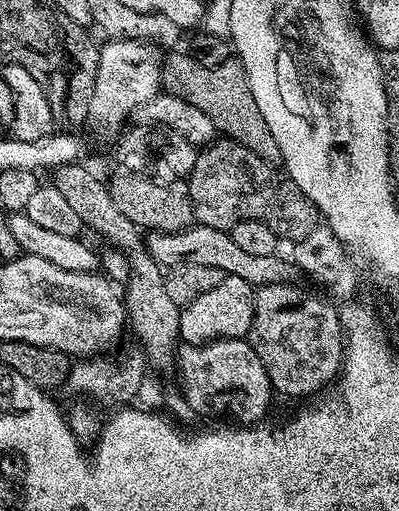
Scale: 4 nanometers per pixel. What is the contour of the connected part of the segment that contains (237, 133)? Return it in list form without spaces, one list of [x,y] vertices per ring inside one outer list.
[[[173,51],[169,56],[172,57],[169,60],[167,57],[162,64],[162,88],[167,95],[182,98],[182,102],[190,102],[190,106],[198,106],[198,110],[202,110],[202,114],[214,122],[221,137],[249,148],[267,164],[276,166],[281,163],[278,142],[274,142],[274,134],[270,134],[266,118],[262,118],[258,111],[258,102],[254,102],[246,70],[238,58],[229,58],[222,62],[222,66],[203,68],[183,51]]]

